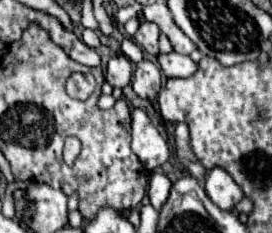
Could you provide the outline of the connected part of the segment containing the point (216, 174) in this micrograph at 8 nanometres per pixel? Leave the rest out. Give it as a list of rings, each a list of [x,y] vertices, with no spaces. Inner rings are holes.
[[[212,168],[206,176],[206,194],[210,196],[210,200],[220,208],[220,210],[228,210],[232,212],[234,206],[242,200],[242,190],[238,188],[238,184],[230,178],[230,174],[226,174],[226,170],[222,168]]]

